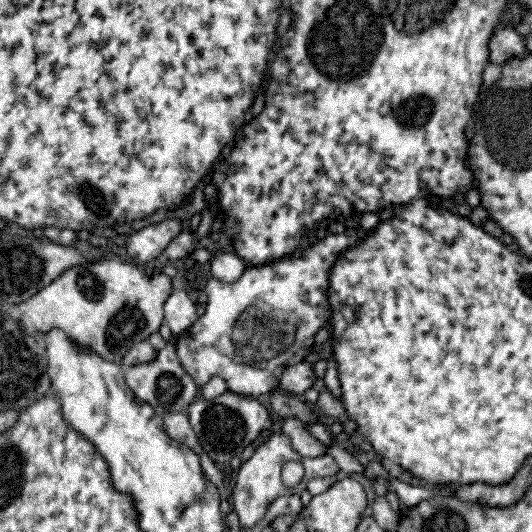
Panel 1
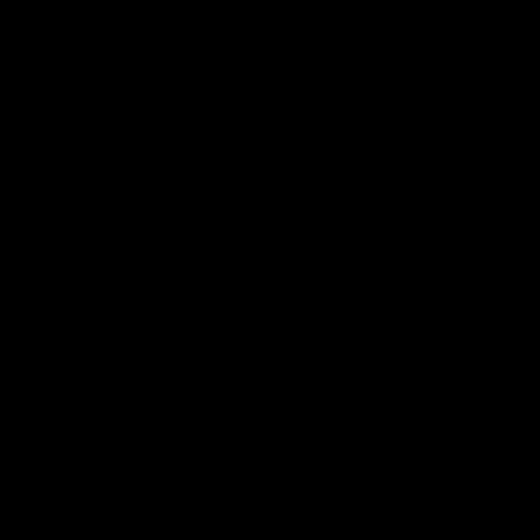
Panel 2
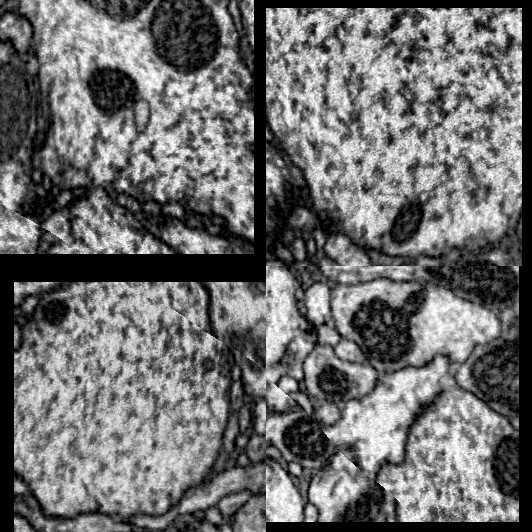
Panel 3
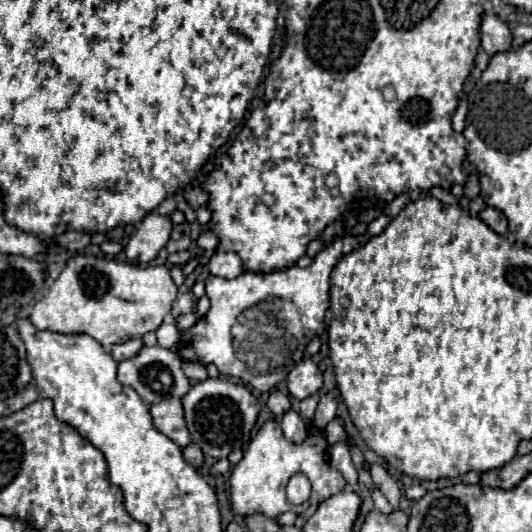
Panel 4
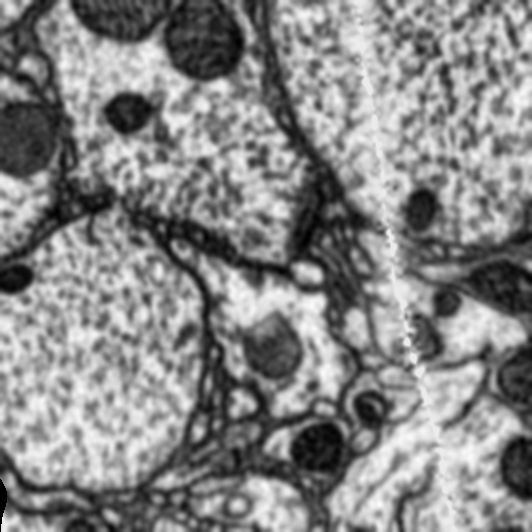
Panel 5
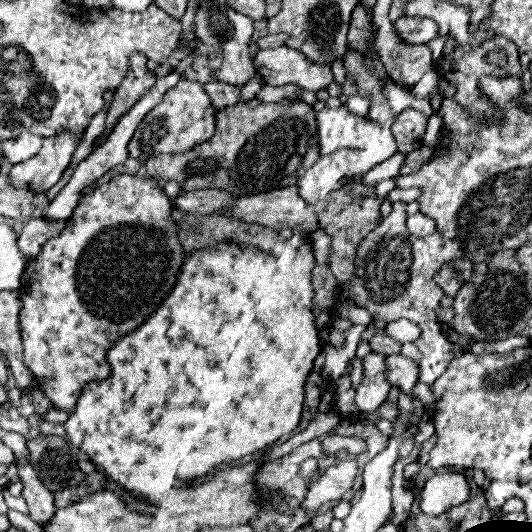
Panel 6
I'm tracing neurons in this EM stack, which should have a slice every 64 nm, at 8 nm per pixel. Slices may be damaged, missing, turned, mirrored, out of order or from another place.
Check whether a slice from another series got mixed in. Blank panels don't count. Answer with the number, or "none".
6

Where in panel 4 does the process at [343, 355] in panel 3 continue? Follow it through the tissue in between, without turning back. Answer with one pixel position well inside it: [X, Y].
[121, 352]

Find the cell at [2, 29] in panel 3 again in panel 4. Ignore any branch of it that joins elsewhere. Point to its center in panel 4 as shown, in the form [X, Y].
[495, 37]

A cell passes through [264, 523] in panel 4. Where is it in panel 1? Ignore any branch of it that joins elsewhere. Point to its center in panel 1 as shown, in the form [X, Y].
[281, 525]

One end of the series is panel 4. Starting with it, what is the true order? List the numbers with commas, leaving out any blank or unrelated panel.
4, 1, 5, 3

